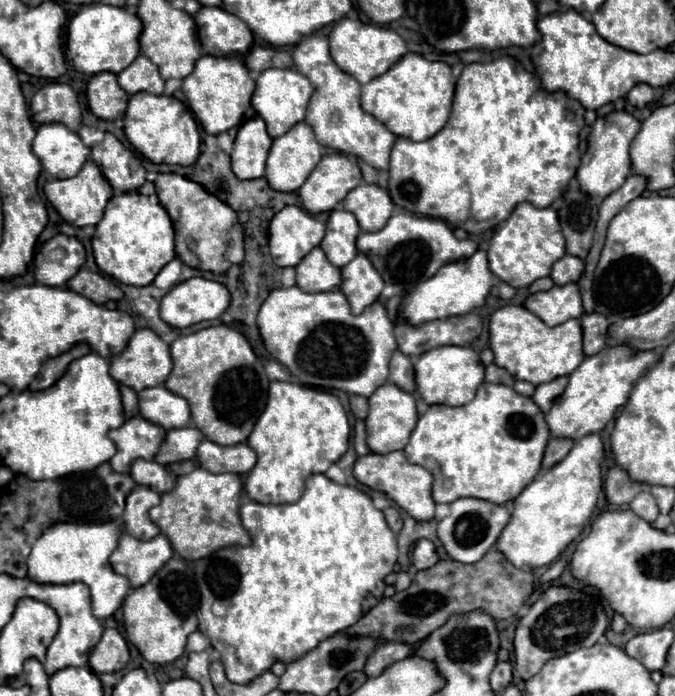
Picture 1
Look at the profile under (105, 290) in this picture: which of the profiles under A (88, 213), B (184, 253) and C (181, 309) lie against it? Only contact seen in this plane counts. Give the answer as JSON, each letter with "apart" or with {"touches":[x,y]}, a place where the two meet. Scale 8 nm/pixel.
{"A":"apart","B":"apart","C":"apart"}

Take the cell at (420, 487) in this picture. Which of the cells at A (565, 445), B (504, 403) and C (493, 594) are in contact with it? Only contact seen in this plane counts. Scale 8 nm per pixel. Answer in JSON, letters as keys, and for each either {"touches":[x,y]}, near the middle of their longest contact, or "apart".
{"A":"apart","B":{"touches":[426,469]},"C":"apart"}

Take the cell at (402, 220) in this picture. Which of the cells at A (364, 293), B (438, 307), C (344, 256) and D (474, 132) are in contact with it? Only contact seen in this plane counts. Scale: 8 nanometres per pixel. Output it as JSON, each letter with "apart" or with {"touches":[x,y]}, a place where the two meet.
{"A":{"touches":[373,266]},"B":{"touches":[442,266]},"C":{"touches":[356,240]},"D":{"touches":[431,217]}}

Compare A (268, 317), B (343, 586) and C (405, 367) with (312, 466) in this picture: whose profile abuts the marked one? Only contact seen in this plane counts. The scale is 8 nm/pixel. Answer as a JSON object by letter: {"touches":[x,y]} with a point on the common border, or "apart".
{"A":{"touches":[310,386]},"B":{"touches":[287,503]},"C":"apart"}

